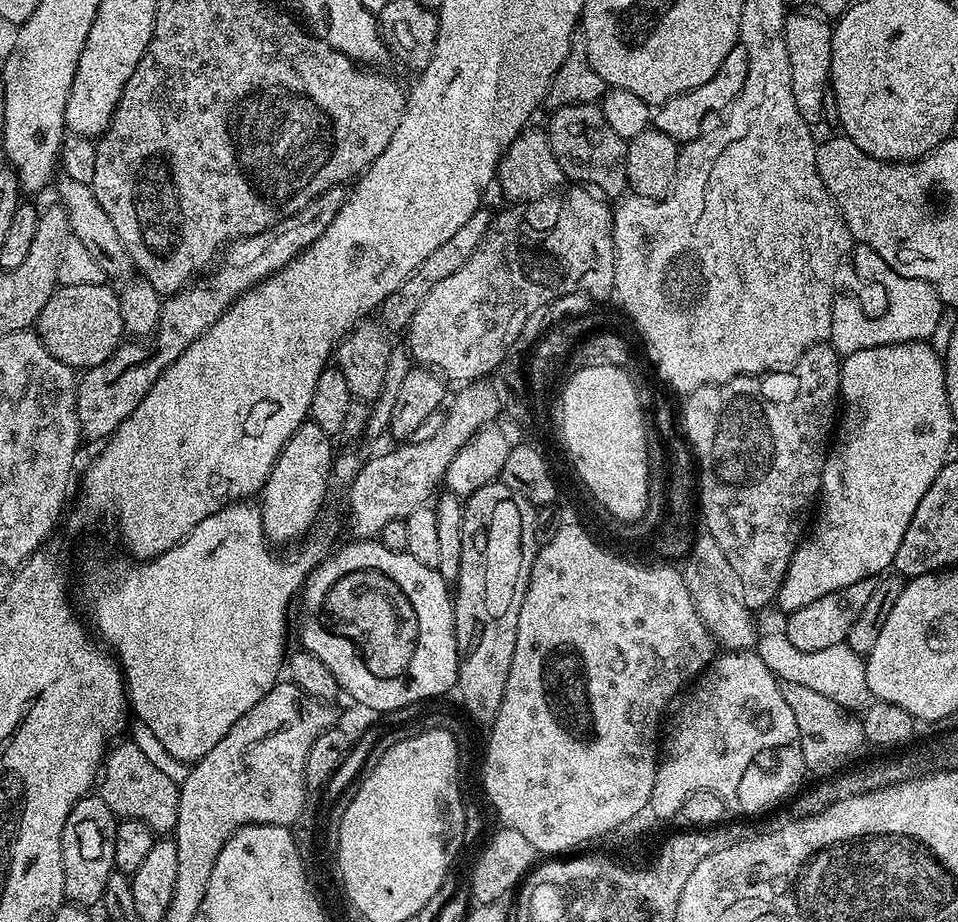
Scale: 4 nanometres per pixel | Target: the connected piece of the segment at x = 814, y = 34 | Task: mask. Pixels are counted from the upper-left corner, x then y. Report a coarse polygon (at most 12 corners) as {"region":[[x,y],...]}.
{"region":[[784,17],[790,90],[809,126],[823,121],[832,78],[833,25]]}

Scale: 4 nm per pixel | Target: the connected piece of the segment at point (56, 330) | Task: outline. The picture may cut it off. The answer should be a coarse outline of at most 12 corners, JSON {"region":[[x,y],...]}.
{"region":[[107,283],[60,286],[34,331],[73,370],[106,362],[125,339]]}

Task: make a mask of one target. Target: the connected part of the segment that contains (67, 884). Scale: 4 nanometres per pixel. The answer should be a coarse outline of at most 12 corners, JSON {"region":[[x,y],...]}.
{"region":[[83,796],[62,826],[64,895],[100,902],[117,817]]}

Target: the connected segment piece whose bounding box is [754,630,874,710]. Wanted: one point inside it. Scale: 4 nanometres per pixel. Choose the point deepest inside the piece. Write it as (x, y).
(839, 673)

